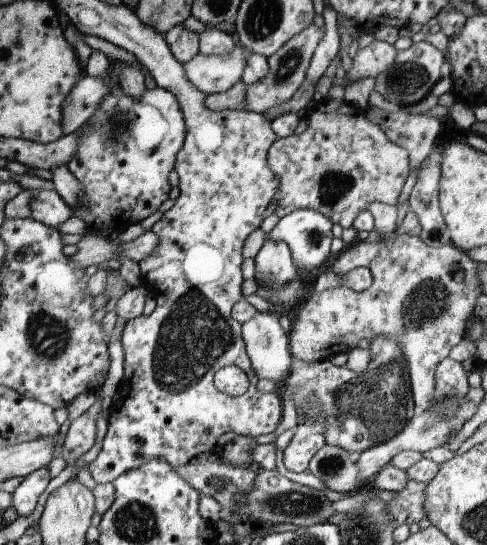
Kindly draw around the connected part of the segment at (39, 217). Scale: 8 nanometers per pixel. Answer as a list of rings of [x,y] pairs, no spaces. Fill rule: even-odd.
[[[31,190],[29,203],[31,218],[48,227],[58,228],[59,224],[72,217],[73,210],[60,196],[59,192],[50,190]]]

